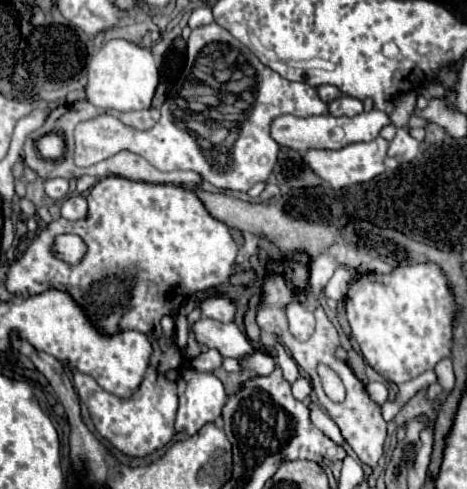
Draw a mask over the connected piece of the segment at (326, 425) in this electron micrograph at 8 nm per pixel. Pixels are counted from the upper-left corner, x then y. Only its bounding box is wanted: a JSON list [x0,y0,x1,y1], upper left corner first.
[310,403,344,445]

